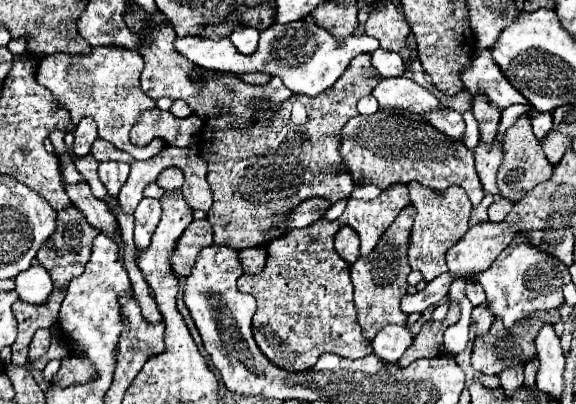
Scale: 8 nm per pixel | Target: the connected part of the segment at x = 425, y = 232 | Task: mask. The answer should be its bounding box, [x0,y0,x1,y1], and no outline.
[408,182,472,280]

